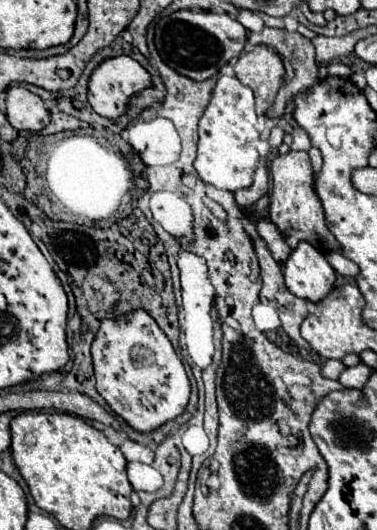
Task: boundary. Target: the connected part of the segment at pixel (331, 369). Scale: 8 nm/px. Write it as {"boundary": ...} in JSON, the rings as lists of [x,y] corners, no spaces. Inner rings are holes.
{"boundary":[[[327,360],[327,362],[323,364],[323,376],[333,378],[333,380],[337,380],[343,370],[345,370],[345,364],[343,364],[341,360]]]}

